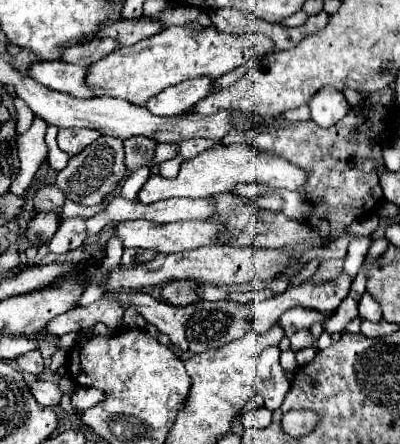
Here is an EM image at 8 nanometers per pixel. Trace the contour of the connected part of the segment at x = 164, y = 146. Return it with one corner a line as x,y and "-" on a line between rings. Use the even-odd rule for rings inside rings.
159,143
153,158
153,165
150,169
151,174
159,174
159,165
176,156
177,144
174,143
-
176,149
176,150
175,150
-
173,156
173,157
172,157

